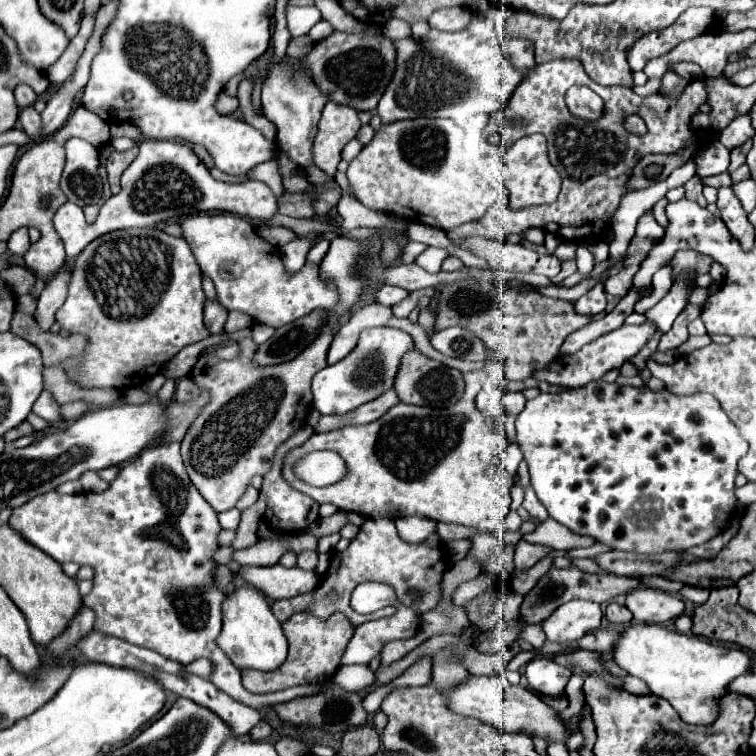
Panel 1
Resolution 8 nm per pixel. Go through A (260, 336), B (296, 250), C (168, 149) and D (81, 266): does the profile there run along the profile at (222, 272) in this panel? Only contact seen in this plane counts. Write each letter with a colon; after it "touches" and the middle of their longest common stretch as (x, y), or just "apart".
A: touches (265, 324)
B: touches (285, 266)
C: touches (219, 212)
D: touches (193, 255)

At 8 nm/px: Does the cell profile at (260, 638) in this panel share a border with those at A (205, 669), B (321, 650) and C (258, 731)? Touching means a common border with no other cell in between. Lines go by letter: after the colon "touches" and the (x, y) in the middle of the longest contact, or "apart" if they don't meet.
A: apart
B: touches (282, 663)
C: apart

